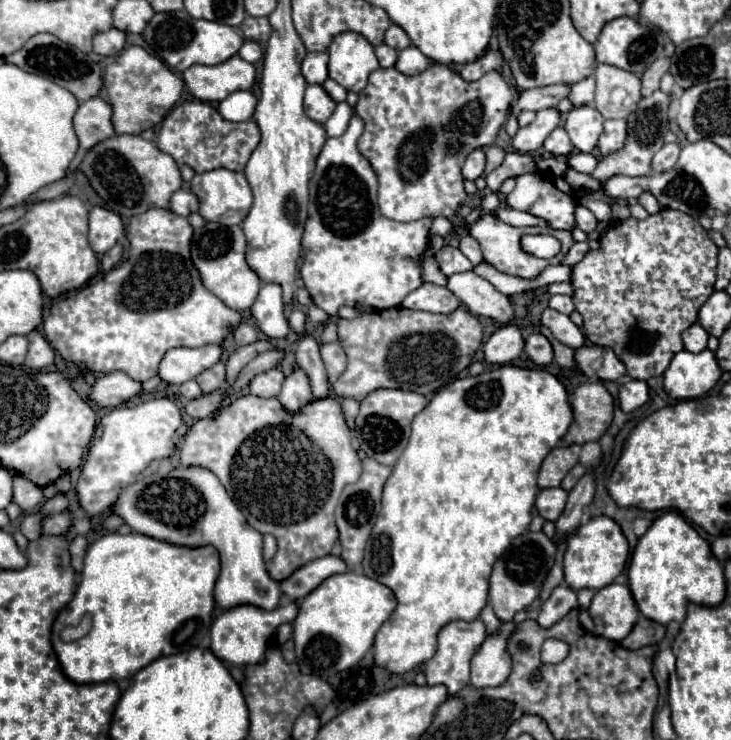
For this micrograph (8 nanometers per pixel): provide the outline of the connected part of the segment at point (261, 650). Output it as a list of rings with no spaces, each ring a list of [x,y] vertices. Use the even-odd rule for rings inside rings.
[[[295,602],[289,606],[281,606],[277,610],[271,610],[271,612],[251,606],[251,604],[241,604],[229,610],[223,610],[221,616],[217,616],[217,620],[211,626],[211,650],[219,660],[229,662],[229,664],[257,664],[263,660],[269,636],[283,622],[295,620],[295,616],[297,616]]]

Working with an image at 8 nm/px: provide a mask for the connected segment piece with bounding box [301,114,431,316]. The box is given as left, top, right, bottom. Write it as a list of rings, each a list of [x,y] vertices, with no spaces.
[[[353,114],[345,134],[337,138],[327,138],[321,154],[315,160],[315,172],[309,180],[309,218],[303,232],[303,266],[301,278],[309,290],[313,302],[327,314],[335,314],[339,306],[367,304],[377,310],[397,308],[403,298],[423,284],[421,266],[413,258],[421,256],[427,240],[431,218],[421,218],[415,222],[393,222],[385,218],[377,208],[377,176],[371,164],[359,154],[357,138],[363,132],[363,120]]]

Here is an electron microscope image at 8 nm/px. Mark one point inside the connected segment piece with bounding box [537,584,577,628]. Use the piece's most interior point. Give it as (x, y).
(562, 599)

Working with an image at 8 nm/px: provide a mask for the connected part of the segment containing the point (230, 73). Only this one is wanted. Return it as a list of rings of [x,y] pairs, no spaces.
[[[233,56],[215,66],[193,64],[183,72],[189,92],[203,102],[221,102],[237,90],[249,90],[255,82],[255,66]]]

